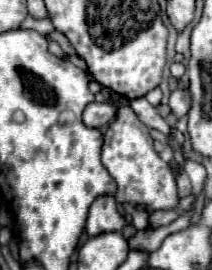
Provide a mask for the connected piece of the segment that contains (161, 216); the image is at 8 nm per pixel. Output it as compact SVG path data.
M175 209L175 211L153 211L149 215L149 229L157 229L157 227L169 225L171 221L177 219L177 213L181 213L181 211L179 209Z

